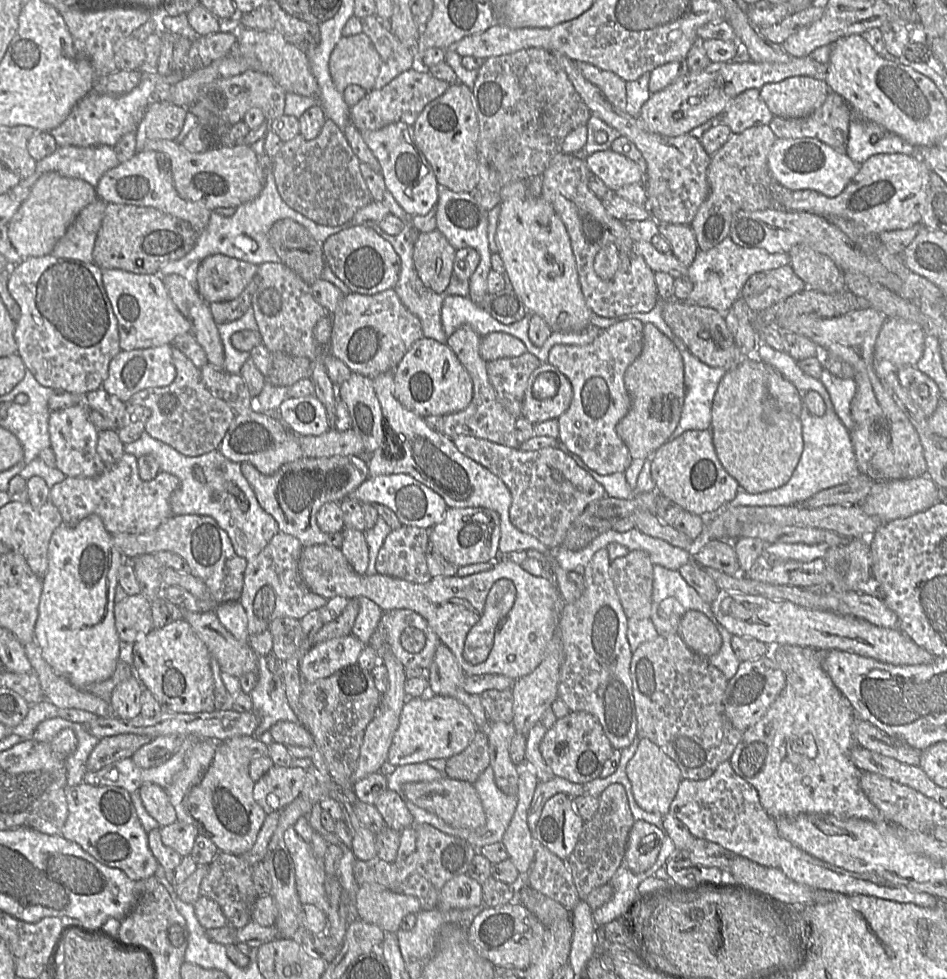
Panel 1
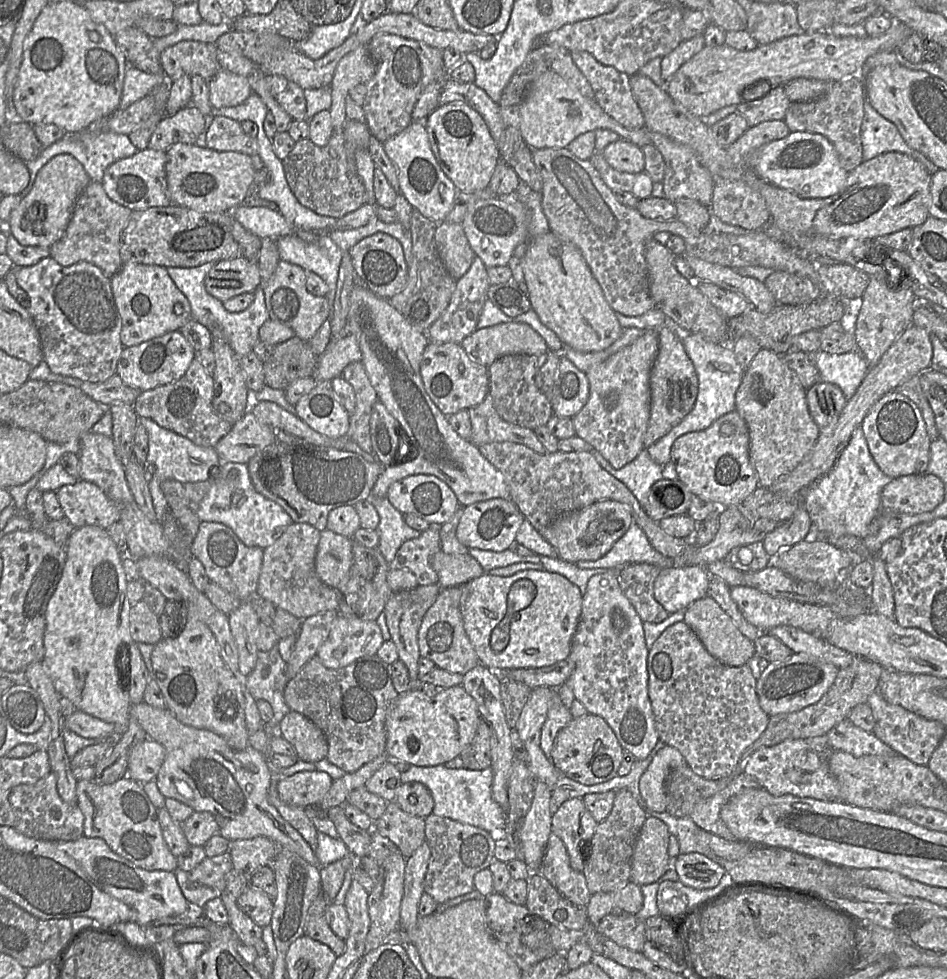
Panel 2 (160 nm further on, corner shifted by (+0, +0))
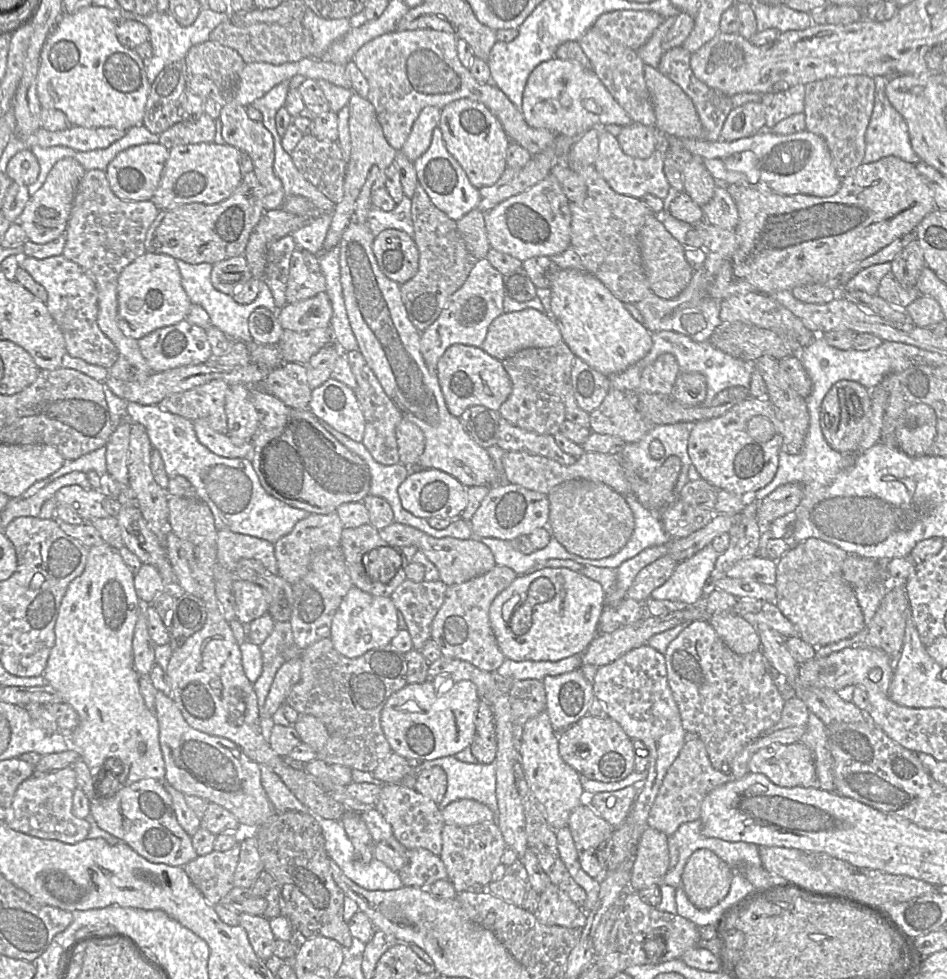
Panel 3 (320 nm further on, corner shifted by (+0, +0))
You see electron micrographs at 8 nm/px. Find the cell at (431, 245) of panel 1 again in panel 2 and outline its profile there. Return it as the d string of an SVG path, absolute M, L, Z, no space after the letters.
M448 221L438 223L434 240L445 268L458 281L468 271L476 257L461 223Z

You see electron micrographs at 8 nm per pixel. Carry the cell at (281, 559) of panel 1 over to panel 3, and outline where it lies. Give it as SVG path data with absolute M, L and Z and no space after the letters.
M336 513L310 514L298 521L293 529L274 543L278 575L291 585L297 583L308 572L312 558L316 552L335 546L340 546L343 524Z

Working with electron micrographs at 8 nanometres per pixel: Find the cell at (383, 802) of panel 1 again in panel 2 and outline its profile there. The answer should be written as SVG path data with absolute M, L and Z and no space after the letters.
M416 781L399 786L394 801L406 813L422 818L431 815L434 807L434 800L429 789Z

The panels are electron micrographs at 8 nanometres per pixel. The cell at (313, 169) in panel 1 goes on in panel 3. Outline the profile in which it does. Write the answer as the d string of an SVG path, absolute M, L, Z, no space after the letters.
M303 135L290 156L298 171L335 206L341 202L345 161L338 142Z

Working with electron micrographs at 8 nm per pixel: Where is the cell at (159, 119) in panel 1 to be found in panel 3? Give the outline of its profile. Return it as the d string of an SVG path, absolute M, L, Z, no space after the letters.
M204 112L193 120L171 124L159 134L159 143L170 150L176 145L214 142L215 136L214 119Z

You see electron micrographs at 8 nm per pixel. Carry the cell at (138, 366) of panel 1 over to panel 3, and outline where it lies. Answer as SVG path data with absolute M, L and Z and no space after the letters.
M185 319L177 324L157 329L138 340L139 349L153 372L207 363L211 357L211 346L207 339L207 331Z

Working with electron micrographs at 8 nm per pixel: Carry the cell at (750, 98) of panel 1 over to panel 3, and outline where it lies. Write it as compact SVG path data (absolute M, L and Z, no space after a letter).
M798 84L786 90L768 93L761 103L765 109L766 129L773 128L781 120L804 111L805 85Z

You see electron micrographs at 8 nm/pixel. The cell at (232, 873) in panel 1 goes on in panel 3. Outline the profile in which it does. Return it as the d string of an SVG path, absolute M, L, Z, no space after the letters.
M240 913L239 920L239 925L247 932L249 942L257 956L263 961L274 956L276 938L271 930L269 920L263 916L246 913Z

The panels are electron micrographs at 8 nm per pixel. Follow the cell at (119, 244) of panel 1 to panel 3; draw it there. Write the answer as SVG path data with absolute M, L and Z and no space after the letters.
M251 171L242 177L227 199L217 204L193 202L159 210L147 230L145 251L169 255L190 264L214 264L244 255L249 236L264 212L264 188Z

